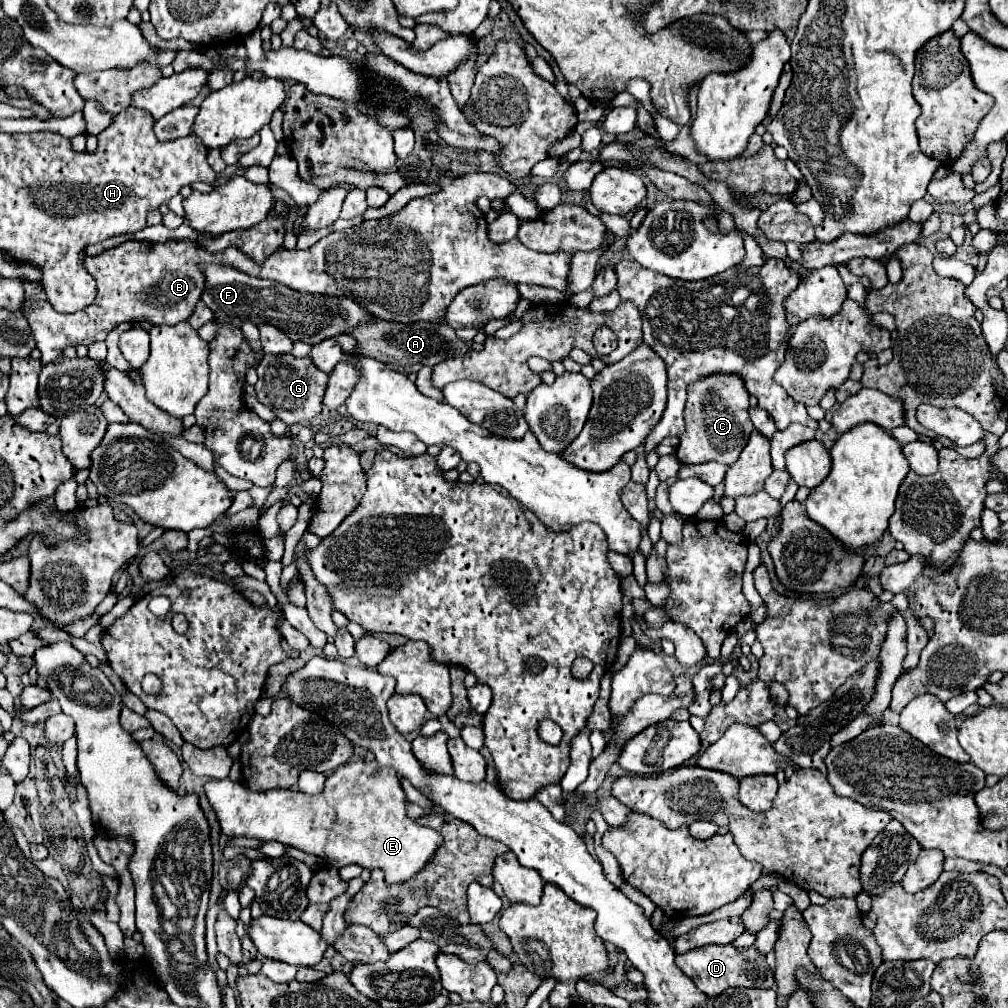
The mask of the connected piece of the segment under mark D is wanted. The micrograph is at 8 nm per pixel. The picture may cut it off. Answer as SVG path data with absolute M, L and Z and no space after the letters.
M704 945L688 953L676 955L676 965L696 983L696 987L708 997L718 997L728 987L756 987L756 989L776 989L774 971L766 965L766 955L756 949L738 949L734 945Z

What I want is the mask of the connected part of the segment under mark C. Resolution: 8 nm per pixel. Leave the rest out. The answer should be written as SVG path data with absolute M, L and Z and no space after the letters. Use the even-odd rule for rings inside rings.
M706 375L696 383L688 385L686 409L684 409L686 431L680 435L676 457L680 463L708 463L718 461L732 465L740 451L746 447L748 437L754 429L748 417L748 391L740 375Z

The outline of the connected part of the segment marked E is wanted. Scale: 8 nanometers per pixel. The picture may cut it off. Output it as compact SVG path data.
M350 761L326 777L320 795L306 795L290 789L264 793L250 791L244 783L230 779L206 783L222 833L230 837L256 837L278 841L312 853L332 867L356 863L364 869L384 869L386 883L404 883L416 875L442 845L442 835L406 817L406 793L390 767L376 767L376 761Z

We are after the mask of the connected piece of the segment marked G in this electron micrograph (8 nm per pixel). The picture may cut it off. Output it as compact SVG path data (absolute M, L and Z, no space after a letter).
M264 355L260 365L256 367L258 373L258 383L254 385L256 389L256 399L270 407L278 419L282 419L286 425L294 425L298 421L306 421L316 417L322 411L322 397L326 391L328 375L320 371L312 359L306 357L294 357L294 355Z

